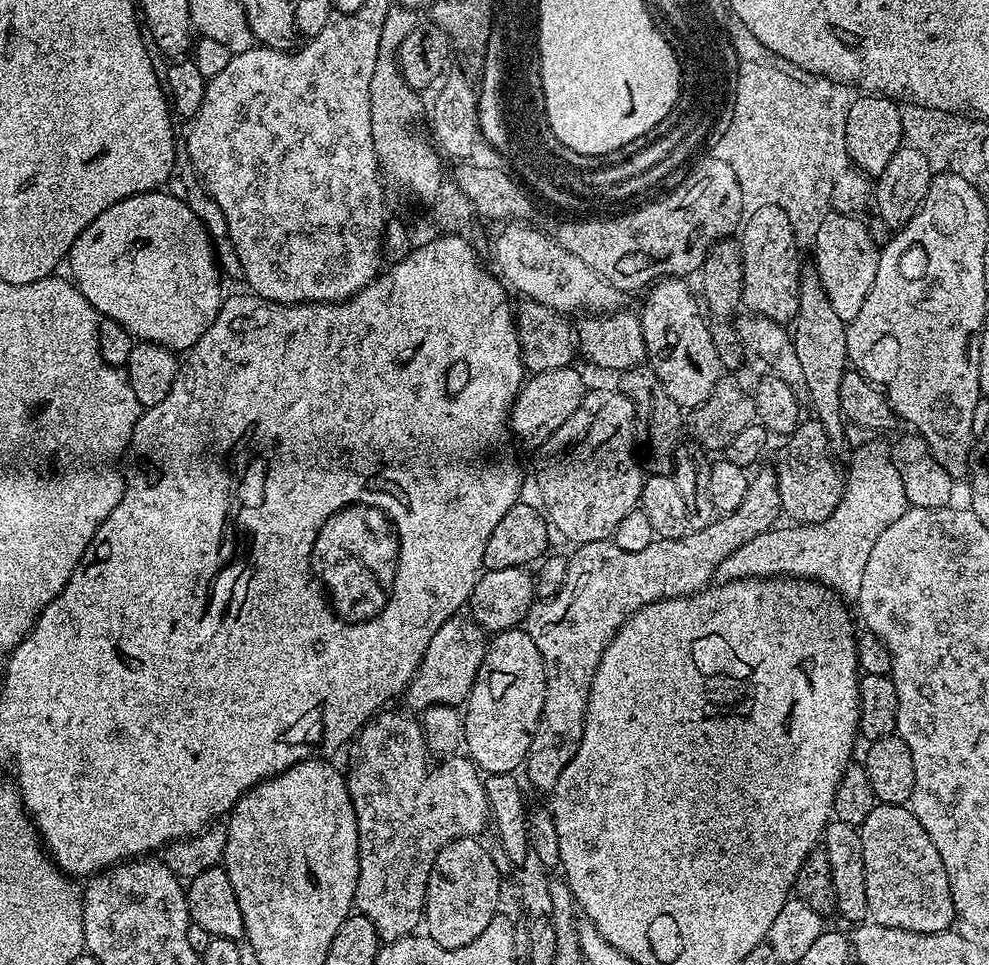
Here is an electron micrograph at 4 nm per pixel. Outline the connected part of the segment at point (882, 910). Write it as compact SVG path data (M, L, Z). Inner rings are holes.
M877 803L876 808L866 814L866 822L858 827L862 838L862 858L866 862L866 902L871 923L927 936L949 931L953 927L952 920L955 921L957 915L954 898L950 898L946 866L942 866L942 857L938 855L934 842L930 842L930 834L922 830L922 822L914 818L911 807Z

